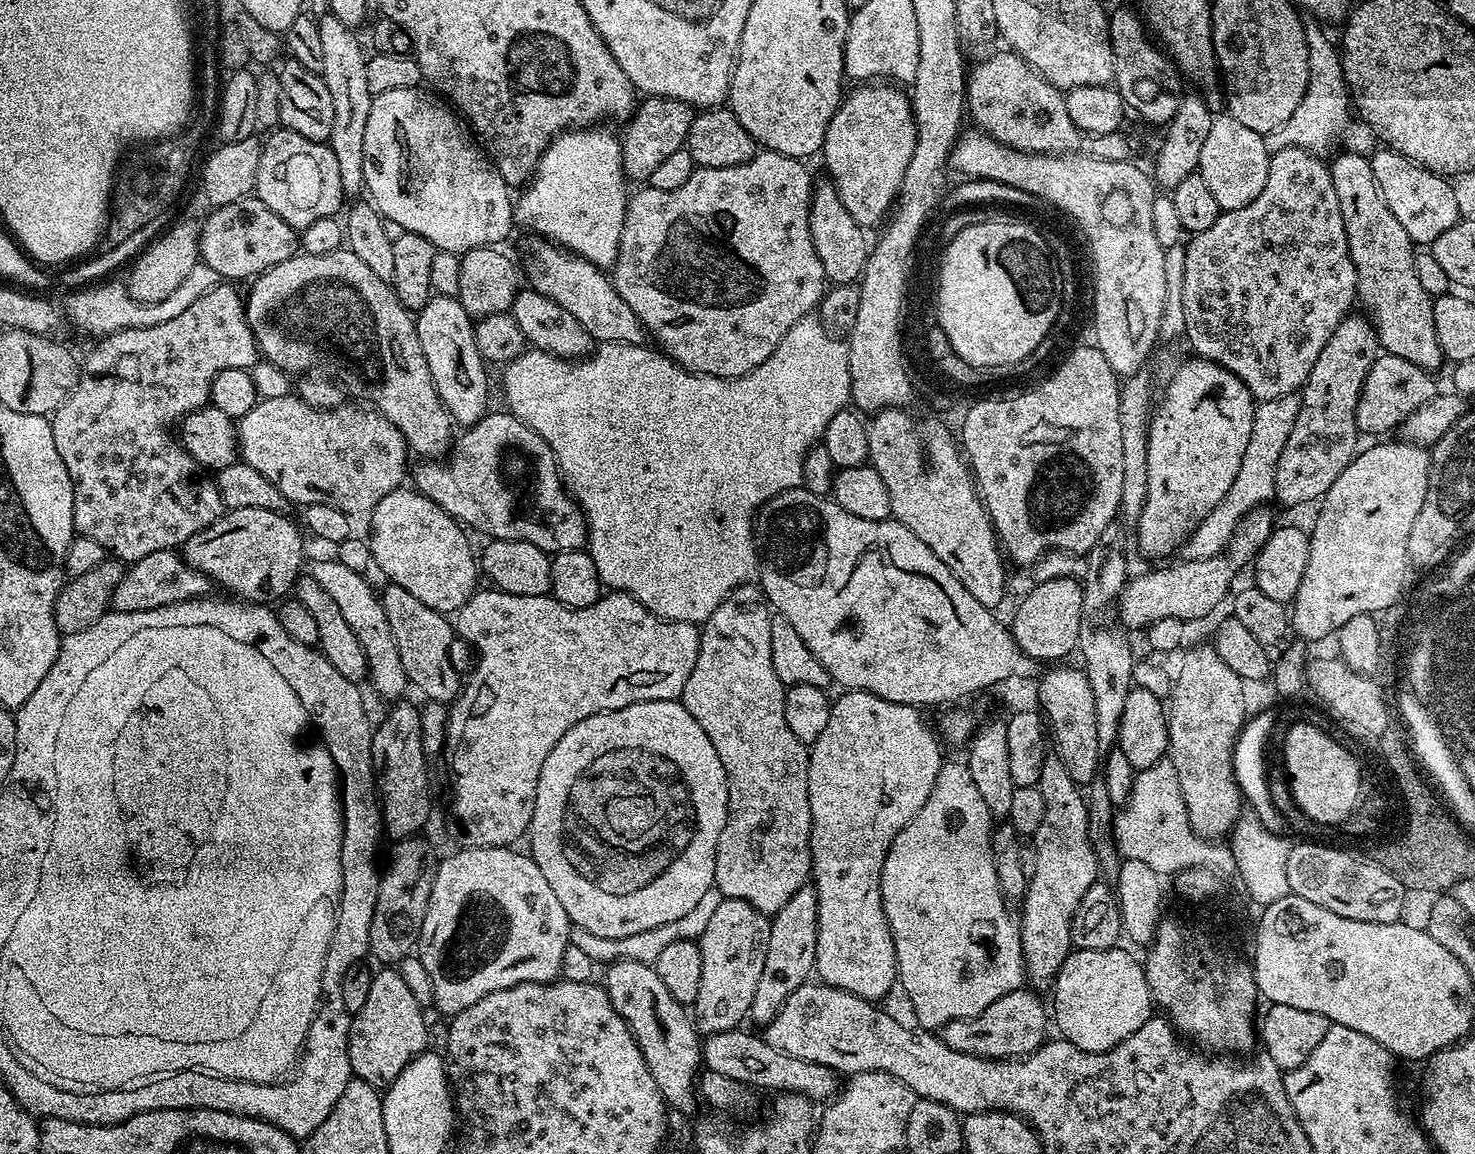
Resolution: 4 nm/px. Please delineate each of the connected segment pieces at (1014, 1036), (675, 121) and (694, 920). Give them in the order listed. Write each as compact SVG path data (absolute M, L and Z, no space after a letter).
M1027 987L1019 988L998 998L998 1002L970 1020L955 1020L945 1024L942 1029L944 1043L962 1054L984 1056L988 1060L1007 1060L1030 1055L1035 1048L1045 1043L1044 1031L1050 1028L1050 1012L1045 1001L1043 1004L1034 993L1028 991Z
M645 95L636 105L636 111L623 125L620 149L624 174L629 181L648 182L654 170L675 151L683 149L688 142L690 122L696 112L686 102L678 102L669 96Z
M714 886L710 890L706 890L706 894L702 894L702 898L694 905L694 910L690 910L690 914L686 914L686 918L678 918L666 926L654 926L654 930L642 930L642 934L630 934L630 938L601 938L599 934L590 934L590 930L573 927L570 944L582 950L596 966L607 966L616 960L633 960L655 965L658 954L662 954L662 950L666 950L666 946L670 946L670 942L699 941L702 930L706 930L710 917L714 915L718 905L725 898Z

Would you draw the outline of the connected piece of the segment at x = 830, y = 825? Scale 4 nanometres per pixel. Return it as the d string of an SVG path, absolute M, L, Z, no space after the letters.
M844 690L839 693L840 697L832 700L830 718L822 729L822 734L810 746L808 753L808 793L810 794L810 814L812 815L812 833L810 834L810 854L812 855L811 883L818 894L818 950L816 951L815 975L821 981L835 988L846 990L863 1000L880 1002L880 999L891 990L892 984L897 983L896 975L896 951L894 950L894 938L890 934L888 919L882 906L882 890L880 879L882 878L882 866L886 862L886 854L898 838L901 830L907 826L926 806L926 798L930 798L930 790L934 790L934 782L938 778L940 768L946 763L946 756L940 749L941 737L937 729L932 728L924 721L924 716L919 707L914 704L899 704L898 702L886 702L886 698L878 698L878 694L869 692L857 692L855 690Z

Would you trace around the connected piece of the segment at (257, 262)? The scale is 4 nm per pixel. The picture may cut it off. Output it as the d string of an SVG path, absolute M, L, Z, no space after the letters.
M255 195L244 196L238 202L230 202L221 208L213 207L211 211L200 224L200 258L202 263L210 266L210 270L214 270L225 281L251 281L266 270L278 266L278 262L286 262L301 251L298 229L290 226L290 222L282 222L282 218L278 218L278 214L274 214L274 210L270 210L266 202L256 199Z

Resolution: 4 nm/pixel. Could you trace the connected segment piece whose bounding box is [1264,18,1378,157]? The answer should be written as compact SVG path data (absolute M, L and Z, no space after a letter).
M1315 18L1304 20L1308 59L1306 94L1302 94L1302 102L1298 102L1294 114L1290 114L1287 121L1282 122L1278 130L1264 136L1264 145L1272 152L1283 148L1304 148L1307 152L1317 154L1324 154L1327 148L1343 146L1347 151L1359 156L1371 157L1378 148L1376 135L1372 133L1372 127L1367 122L1354 119L1354 108L1350 103L1348 84L1344 81L1344 67L1340 61L1341 49L1332 45L1332 40L1324 33L1324 28L1325 25Z

